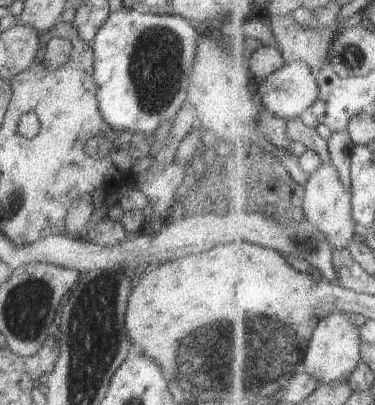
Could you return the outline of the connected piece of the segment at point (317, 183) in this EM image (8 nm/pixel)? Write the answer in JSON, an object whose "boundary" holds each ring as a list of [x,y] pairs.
{"boundary":[[[335,163],[324,164],[313,173],[306,186],[304,212],[303,219],[309,219],[323,236],[329,237],[333,249],[350,247],[358,238],[355,233],[357,222],[353,218],[353,196]]]}

